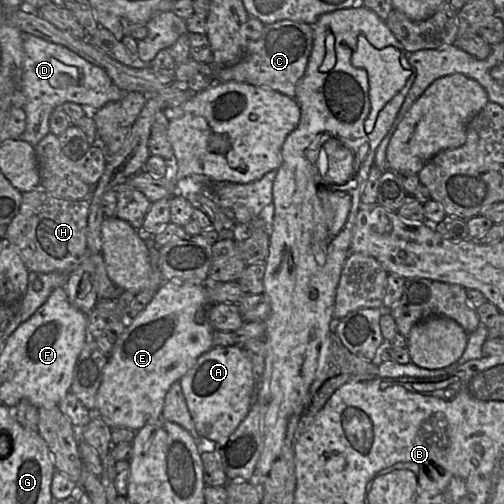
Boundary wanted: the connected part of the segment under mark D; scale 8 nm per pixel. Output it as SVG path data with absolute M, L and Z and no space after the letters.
M22 32L24 49L24 72L21 90L25 96L23 110L26 128L18 138L32 146L50 133L49 120L53 110L65 102L74 102L87 108L100 109L107 102L121 101L127 93L118 88L106 71L87 61L69 48L33 34Z

